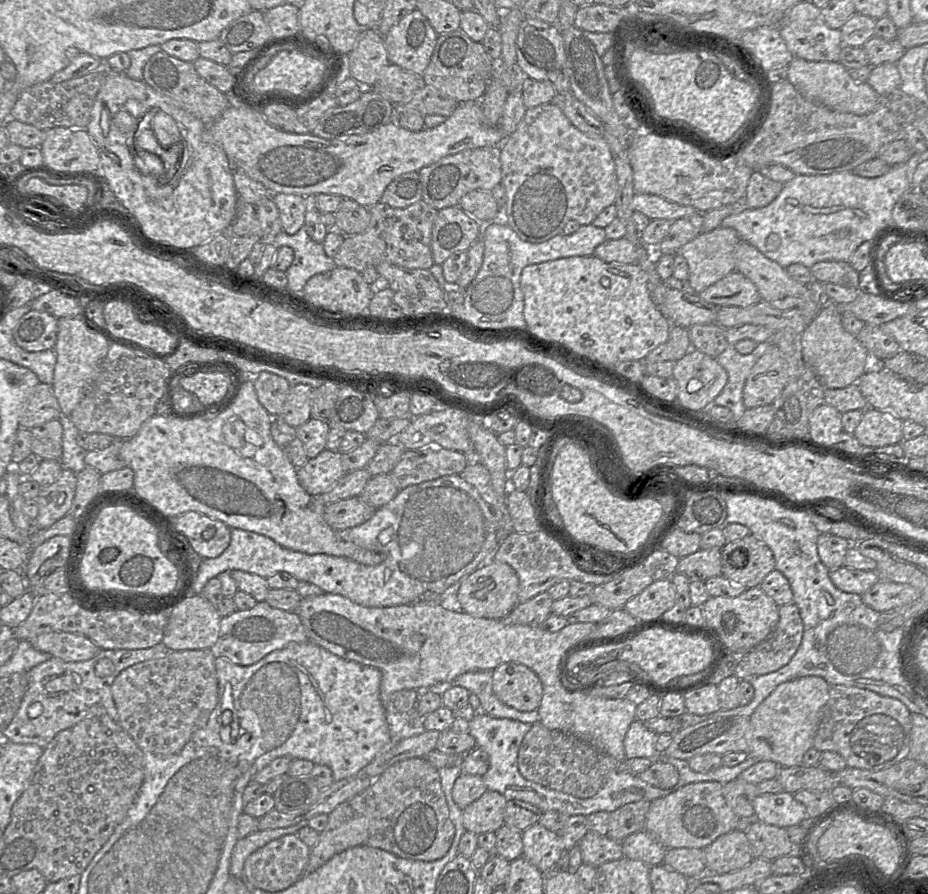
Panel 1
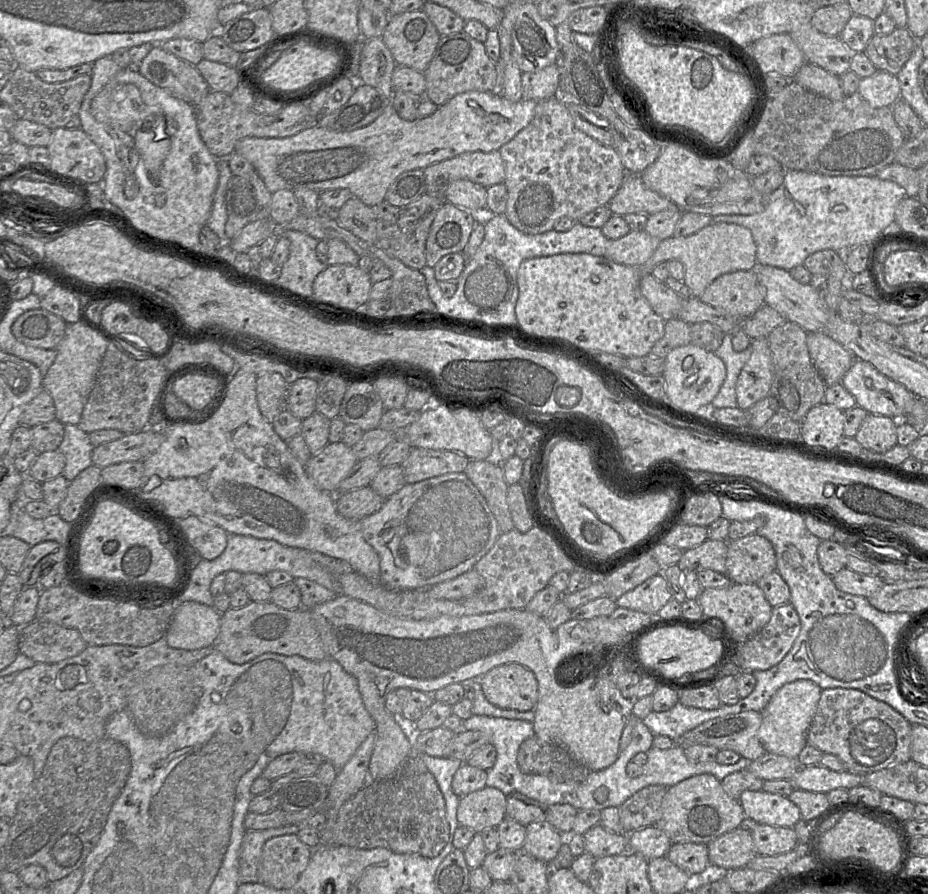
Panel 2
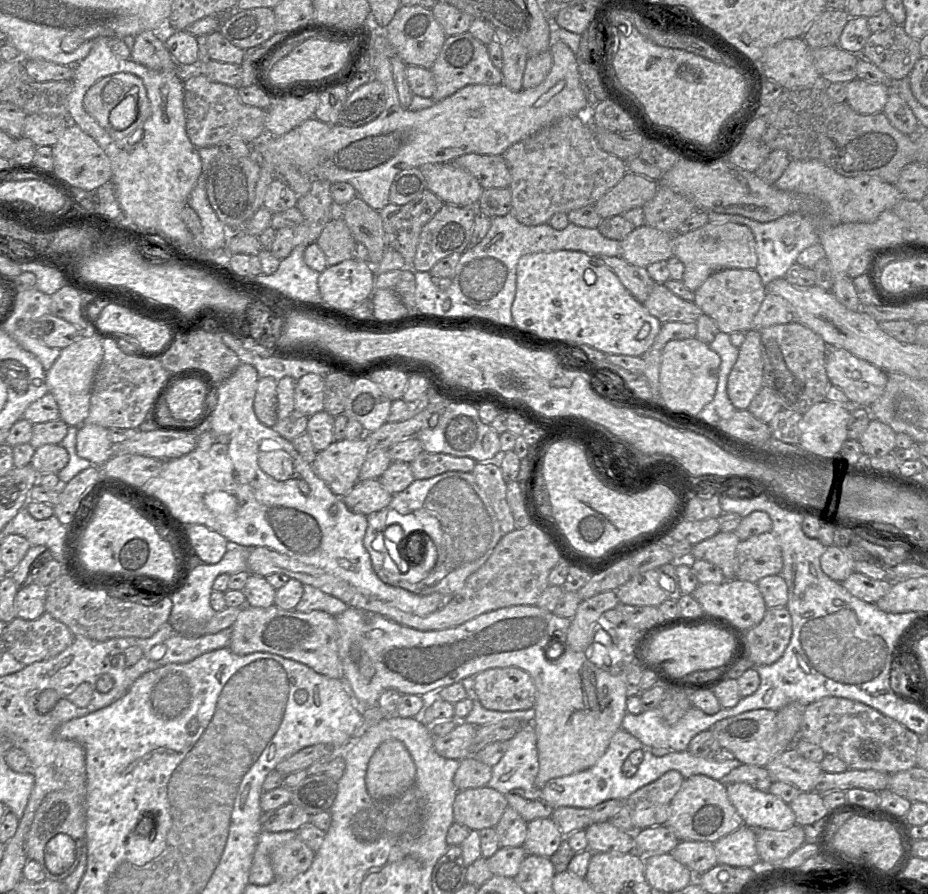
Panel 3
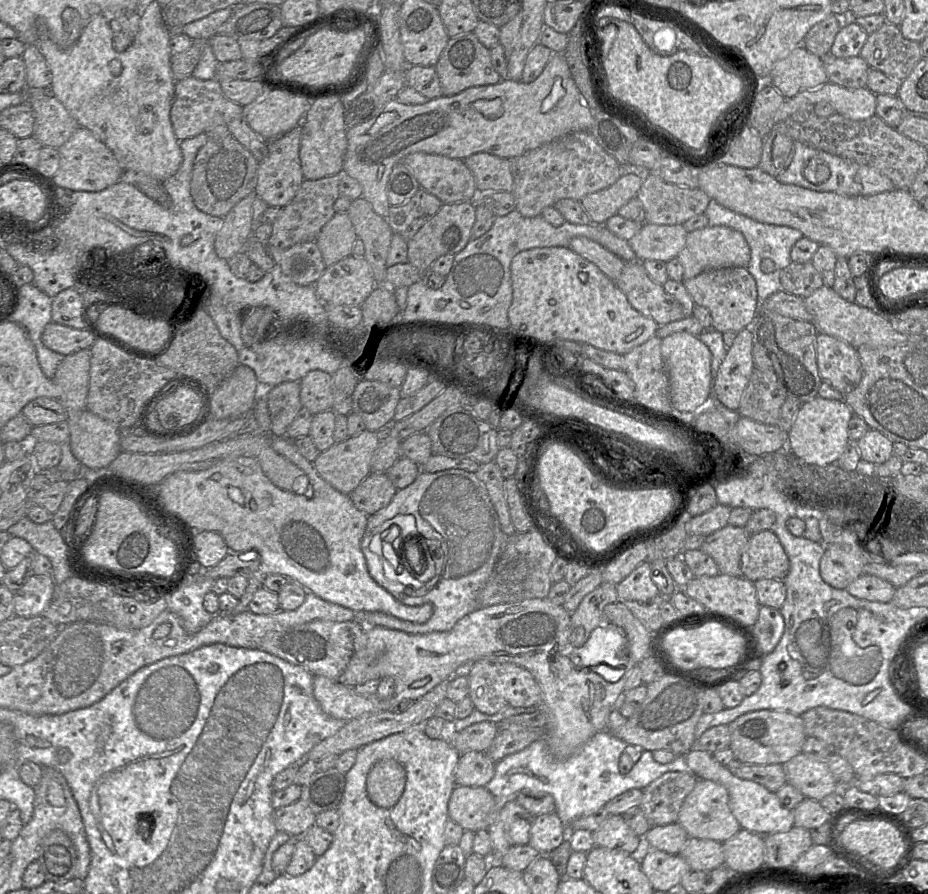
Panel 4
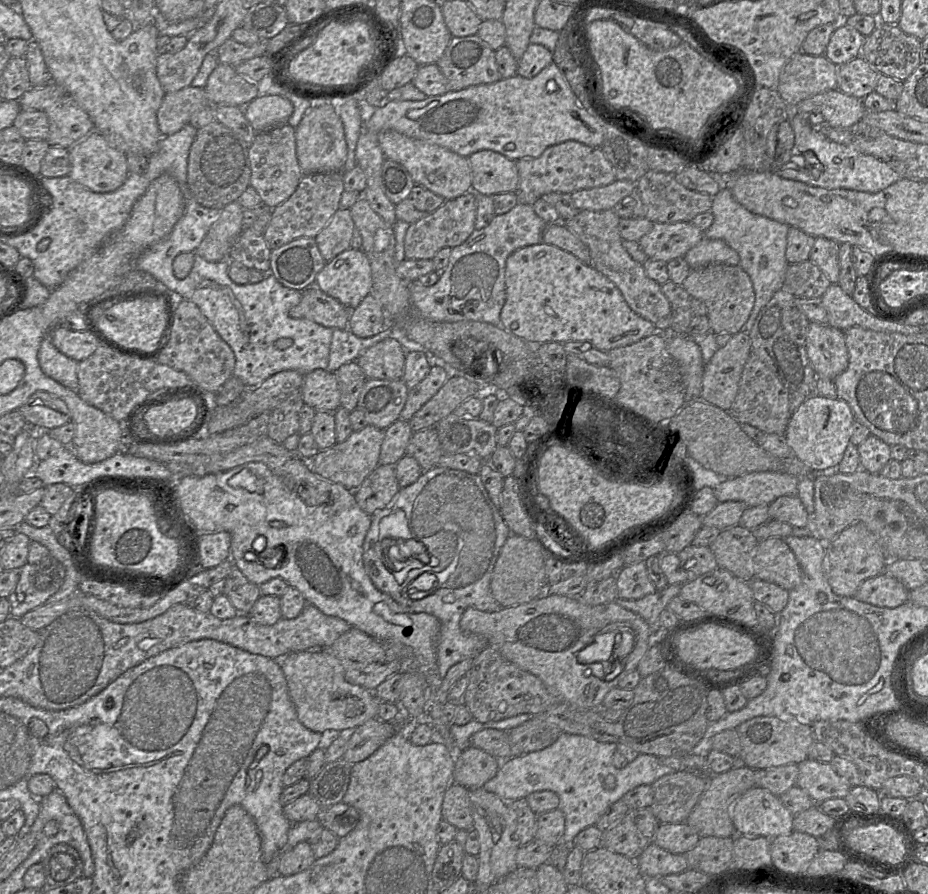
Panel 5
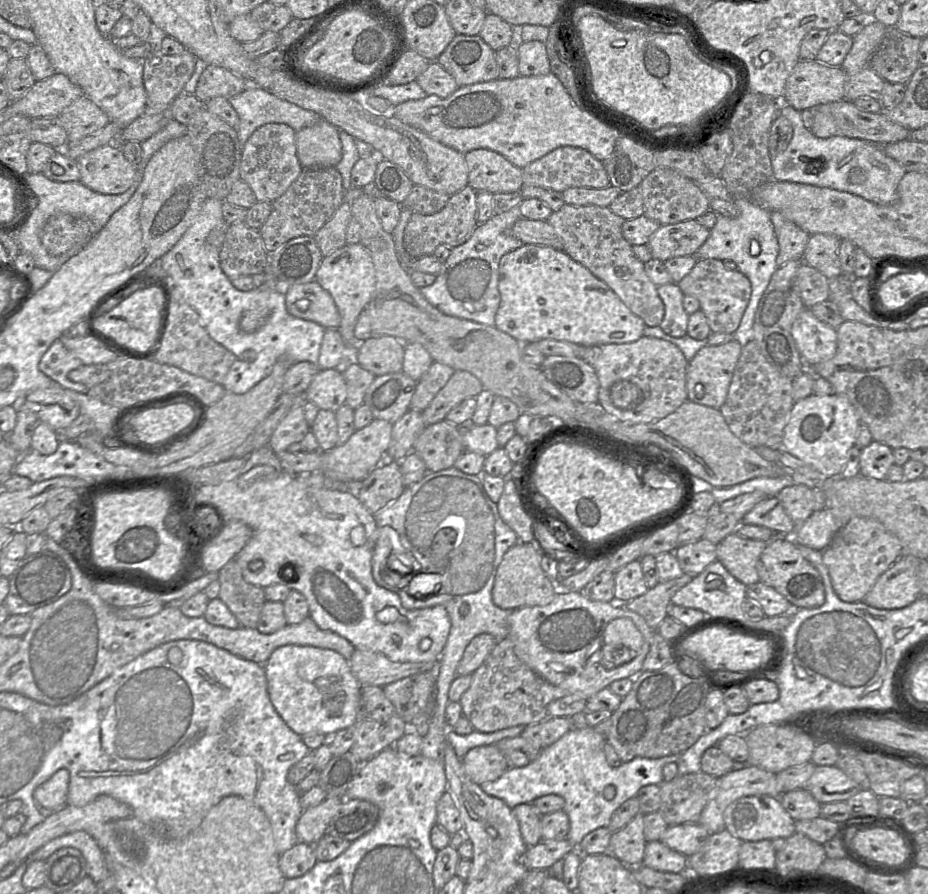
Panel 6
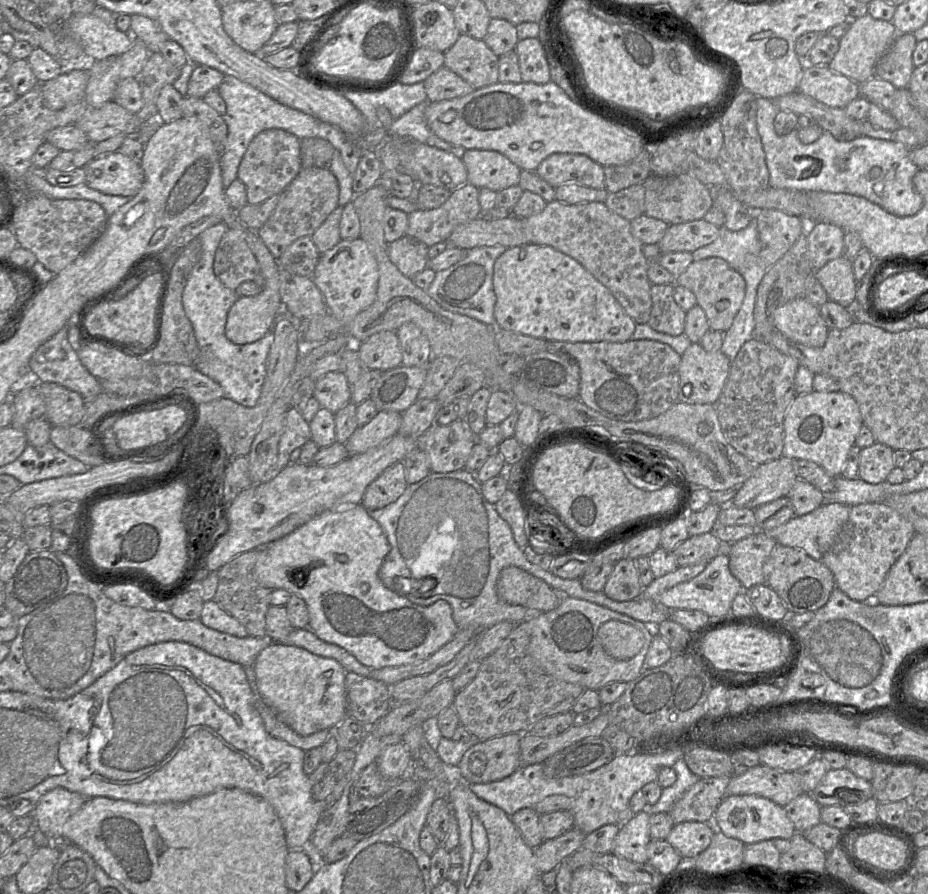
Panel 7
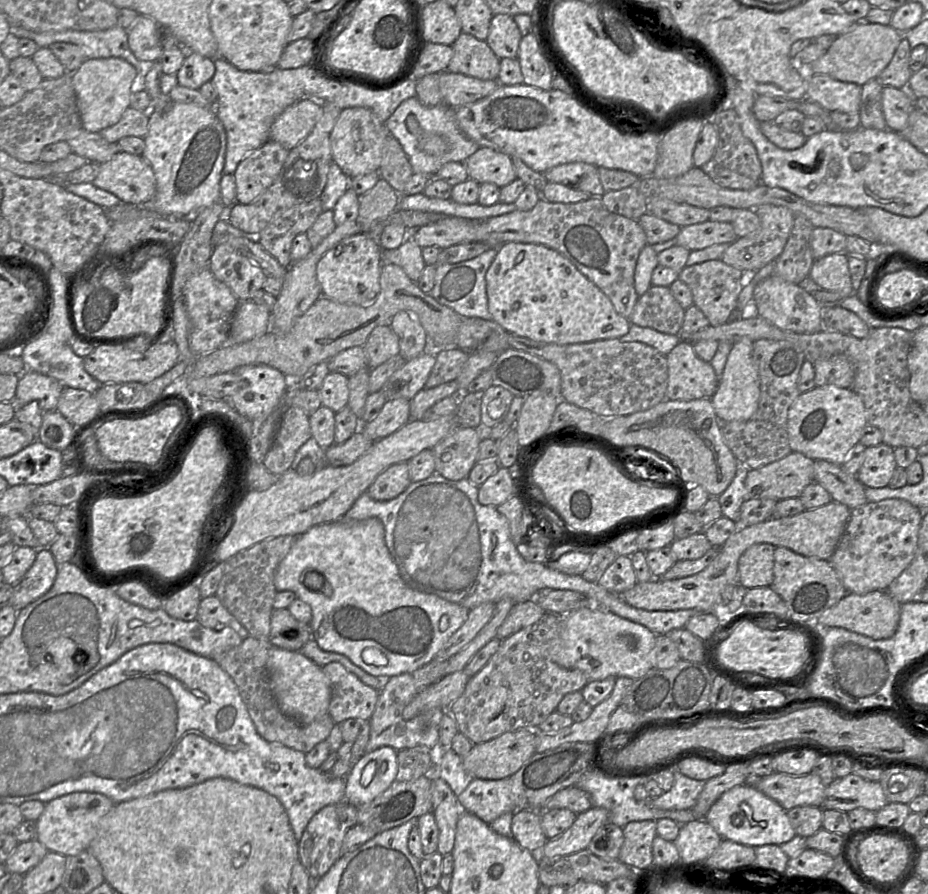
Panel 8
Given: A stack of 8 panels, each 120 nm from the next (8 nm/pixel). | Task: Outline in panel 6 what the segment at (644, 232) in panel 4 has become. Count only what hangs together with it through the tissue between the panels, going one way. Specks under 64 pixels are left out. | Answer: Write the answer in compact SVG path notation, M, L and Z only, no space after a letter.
M696 219L662 224L650 236L646 245L653 258L661 261L681 255L695 255L709 237L710 230Z

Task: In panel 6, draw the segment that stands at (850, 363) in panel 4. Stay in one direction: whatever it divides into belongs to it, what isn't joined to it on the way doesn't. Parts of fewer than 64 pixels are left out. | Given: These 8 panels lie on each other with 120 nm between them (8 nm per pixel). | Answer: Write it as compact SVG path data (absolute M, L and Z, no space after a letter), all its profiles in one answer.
M805 308L794 321L792 336L807 366L826 362L836 354L836 328L815 317L810 308Z

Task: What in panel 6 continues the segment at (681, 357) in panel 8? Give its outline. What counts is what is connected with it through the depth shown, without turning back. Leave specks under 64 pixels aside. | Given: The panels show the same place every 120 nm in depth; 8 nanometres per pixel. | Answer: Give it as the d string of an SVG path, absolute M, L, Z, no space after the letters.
M734 338L718 346L706 344L688 362L686 373L687 400L720 409L724 404L734 370L741 355L742 346Z

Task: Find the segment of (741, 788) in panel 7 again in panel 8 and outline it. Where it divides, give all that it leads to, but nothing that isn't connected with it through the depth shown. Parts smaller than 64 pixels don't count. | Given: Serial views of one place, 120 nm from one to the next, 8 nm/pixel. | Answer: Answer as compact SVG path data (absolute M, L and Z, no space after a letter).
M775 771L763 776L756 786L787 811L796 806L822 808L826 787L821 778L812 772L791 775Z

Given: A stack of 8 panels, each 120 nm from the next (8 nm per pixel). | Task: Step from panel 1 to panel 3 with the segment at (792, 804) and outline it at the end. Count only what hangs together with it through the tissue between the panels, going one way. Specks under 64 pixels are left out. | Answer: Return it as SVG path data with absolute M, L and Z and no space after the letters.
M746 783L728 784L726 792L743 824L749 828L785 831L796 824L789 804L769 792L757 790Z

